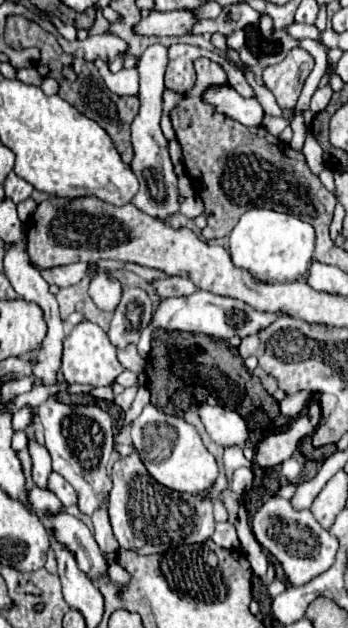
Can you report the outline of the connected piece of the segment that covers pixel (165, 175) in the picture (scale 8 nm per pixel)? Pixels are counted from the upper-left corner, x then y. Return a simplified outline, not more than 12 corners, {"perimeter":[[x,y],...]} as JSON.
{"perimeter":[[168,48],[144,50],[132,122],[132,204],[178,212],[176,174],[160,130]]}

